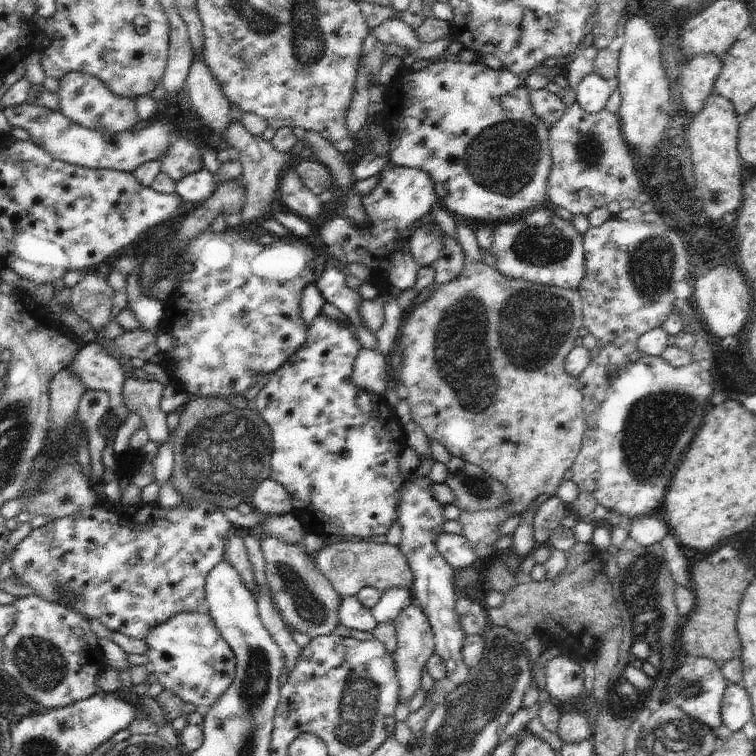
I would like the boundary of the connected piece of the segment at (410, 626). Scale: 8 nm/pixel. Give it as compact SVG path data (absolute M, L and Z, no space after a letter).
M413 600L393 620L393 632L395 632L395 638L397 638L397 648L393 652L393 664L395 664L395 674L397 674L397 680L399 680L399 700L409 704L413 692L417 688L421 688L419 686L421 668L425 666L429 656L433 654L433 632L431 632L431 626L429 626L423 610Z

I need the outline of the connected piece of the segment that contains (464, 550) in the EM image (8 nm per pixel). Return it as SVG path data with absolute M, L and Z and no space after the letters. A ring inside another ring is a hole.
M443 532L437 536L435 548L455 572L473 566L477 560L477 552L473 550L473 546L469 546L469 542L463 536Z

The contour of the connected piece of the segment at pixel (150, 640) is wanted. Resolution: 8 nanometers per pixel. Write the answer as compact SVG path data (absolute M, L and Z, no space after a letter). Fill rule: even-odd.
M205 608L173 614L165 622L149 628L141 640L147 646L143 656L147 656L147 670L153 684L159 684L161 690L169 690L181 702L195 708L211 706L235 676L233 654L221 640Z

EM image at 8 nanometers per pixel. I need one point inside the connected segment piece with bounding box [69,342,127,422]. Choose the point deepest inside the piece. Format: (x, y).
(99, 371)

